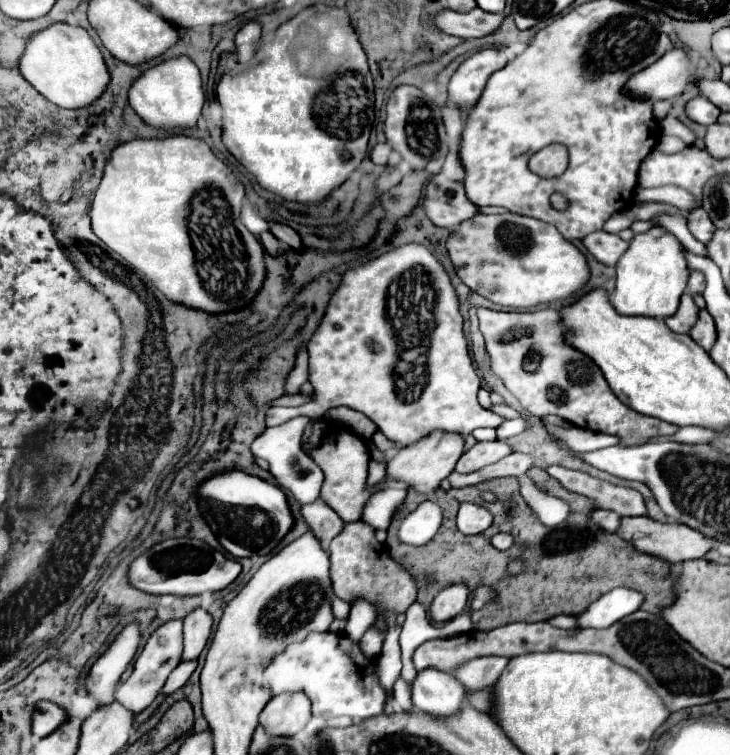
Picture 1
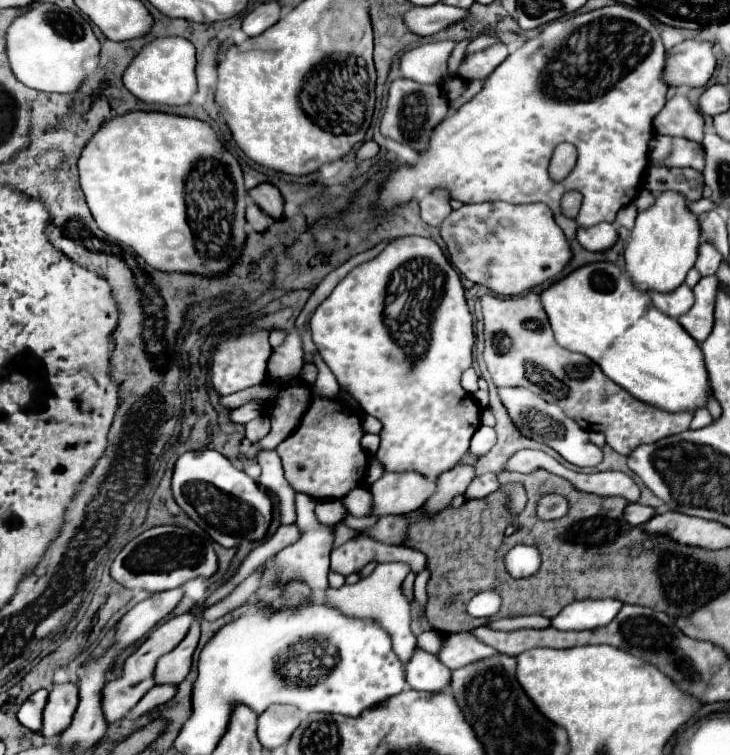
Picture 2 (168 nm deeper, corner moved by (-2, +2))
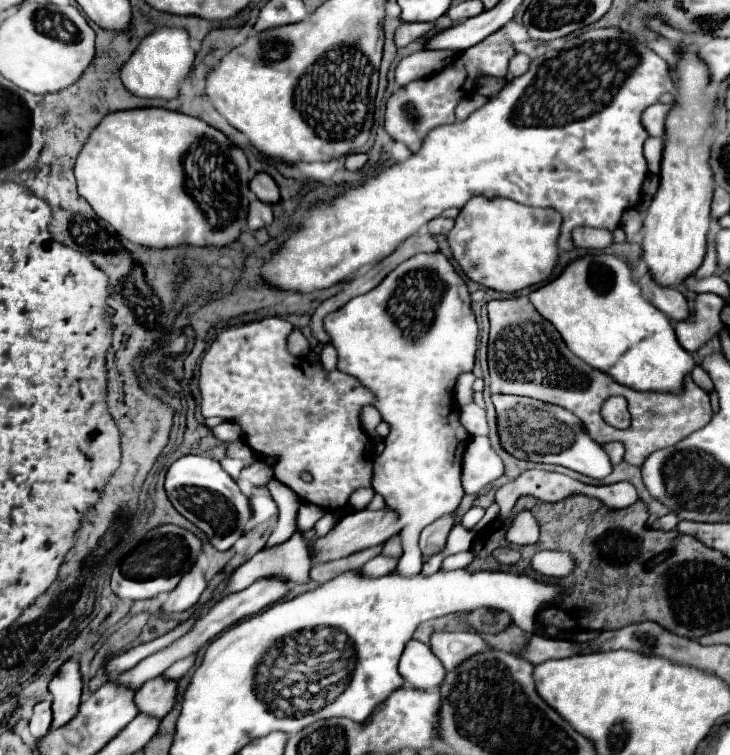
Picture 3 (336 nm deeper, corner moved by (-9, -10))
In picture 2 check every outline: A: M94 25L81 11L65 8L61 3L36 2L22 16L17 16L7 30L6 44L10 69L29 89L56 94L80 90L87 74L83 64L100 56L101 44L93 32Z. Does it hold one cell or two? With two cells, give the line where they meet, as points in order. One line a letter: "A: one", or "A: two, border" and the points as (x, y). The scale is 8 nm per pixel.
A: one

